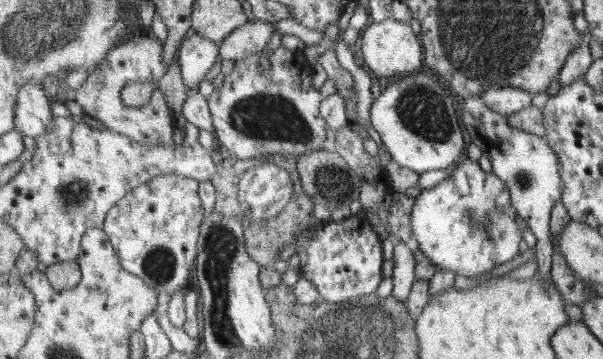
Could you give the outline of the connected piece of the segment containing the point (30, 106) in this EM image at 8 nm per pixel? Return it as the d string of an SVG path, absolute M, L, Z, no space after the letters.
M27 81L18 96L16 130L24 136L36 138L53 127L54 115L50 108L52 100L48 98L43 82L34 84L34 81Z

